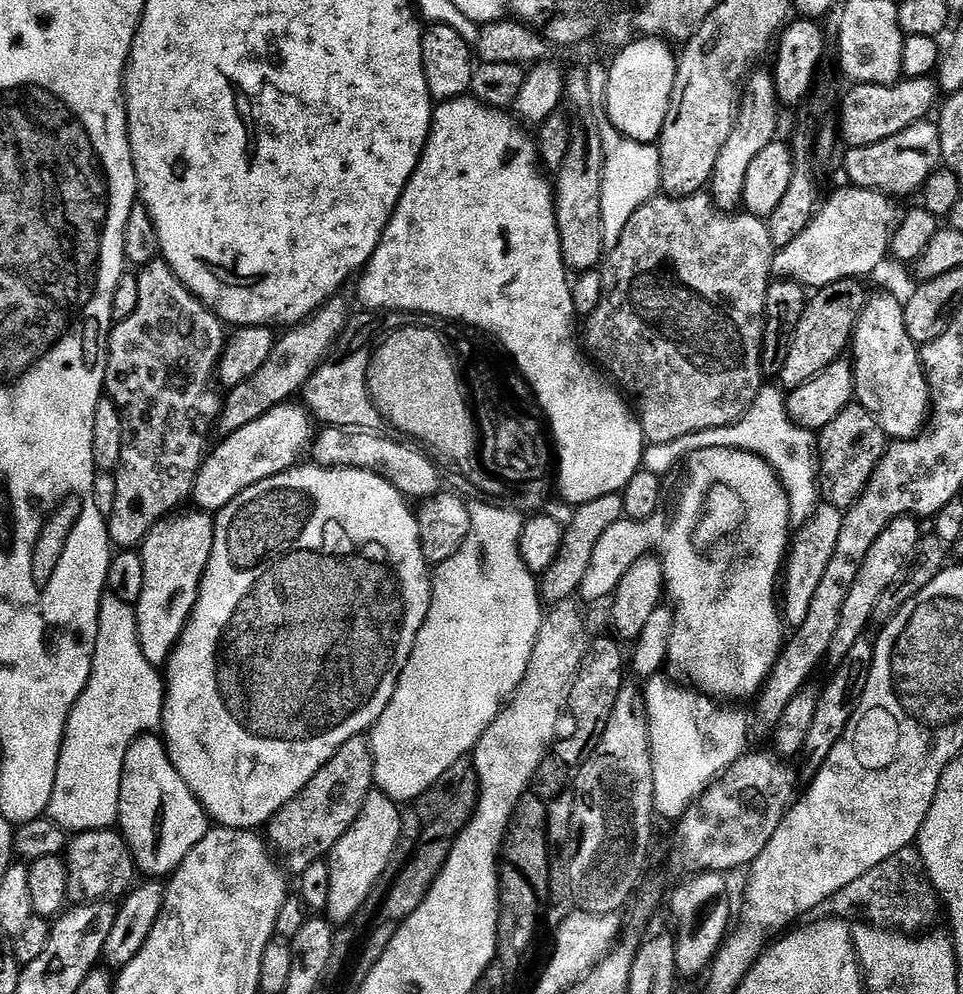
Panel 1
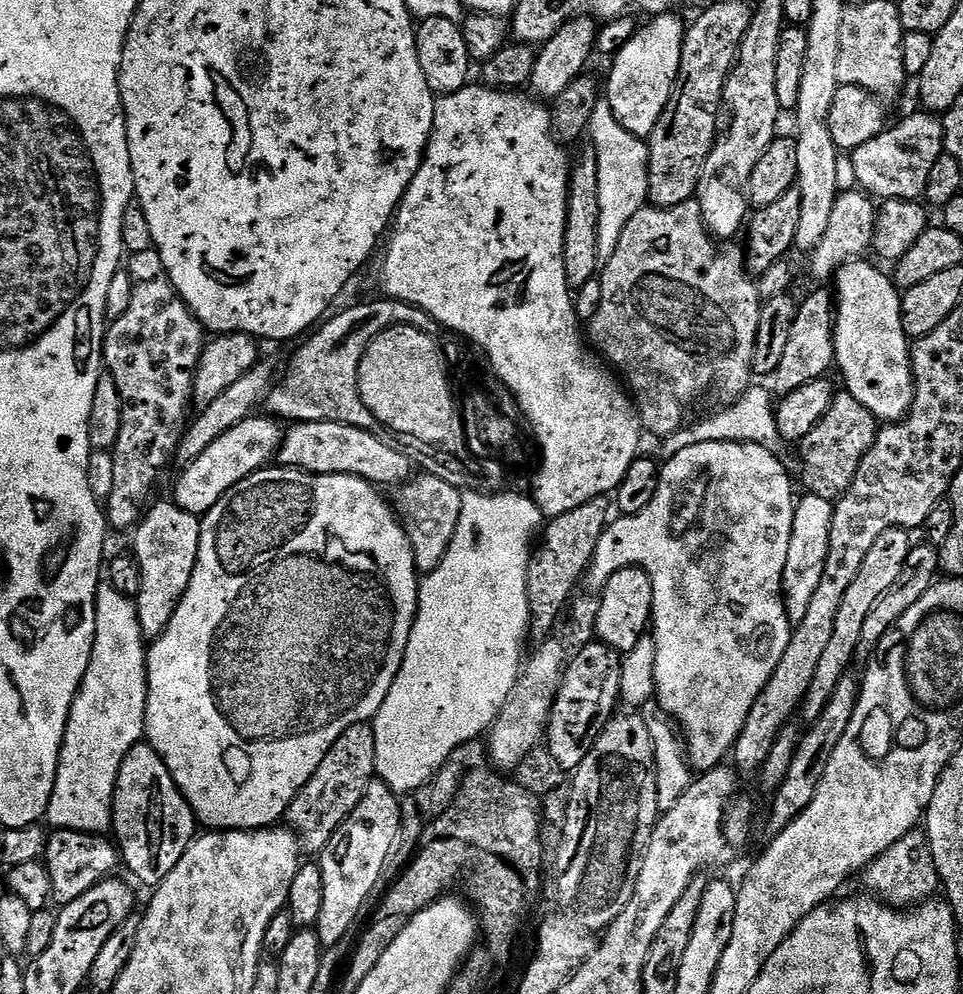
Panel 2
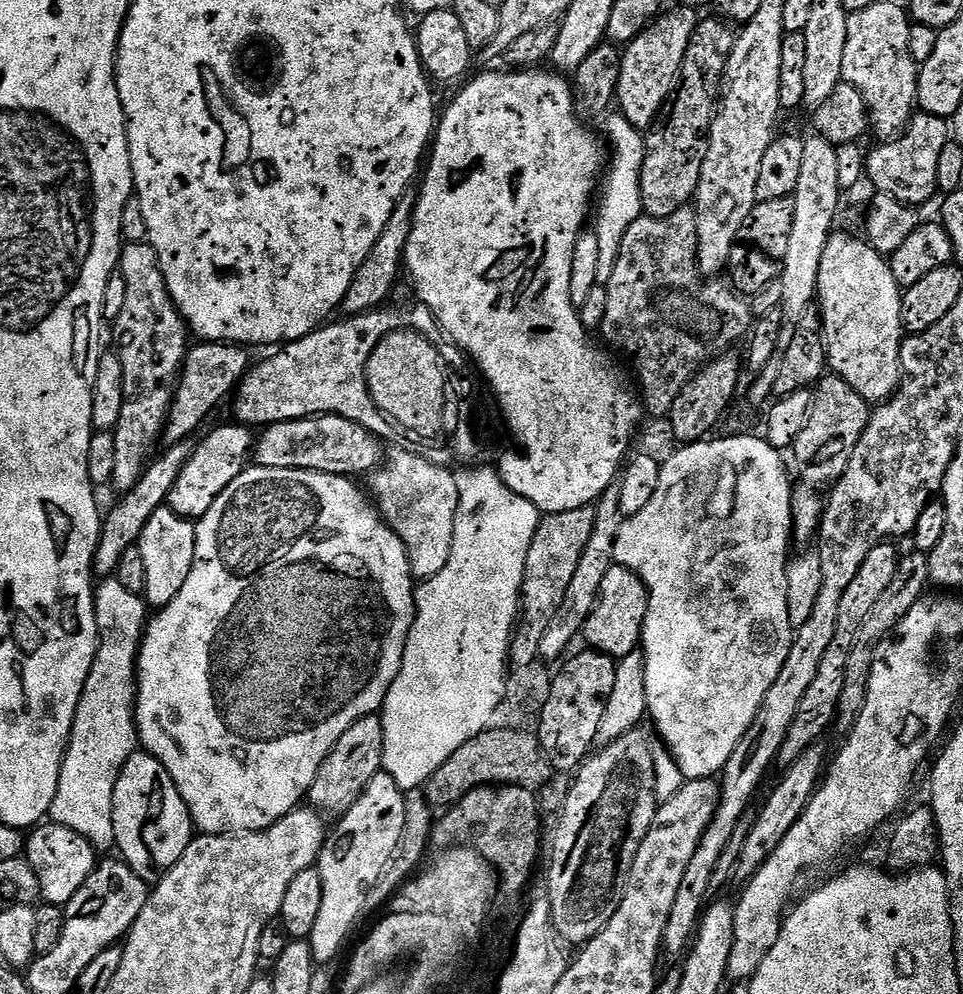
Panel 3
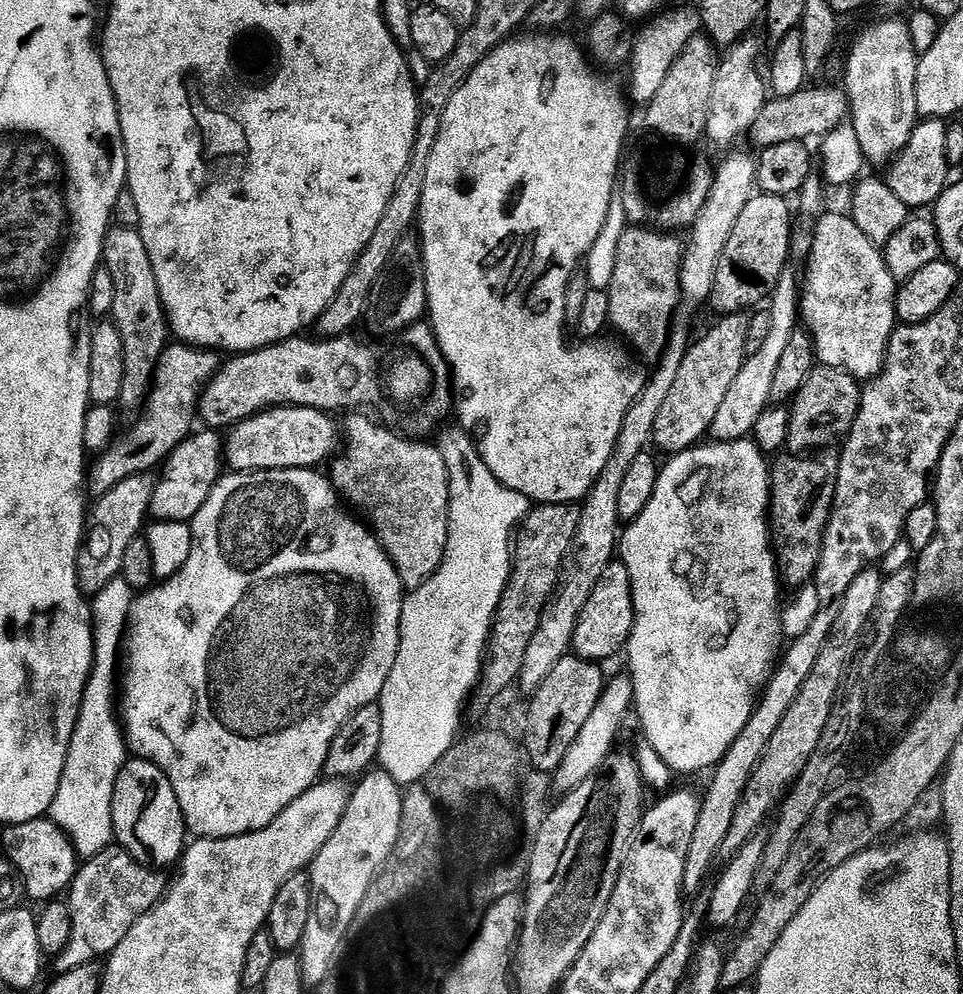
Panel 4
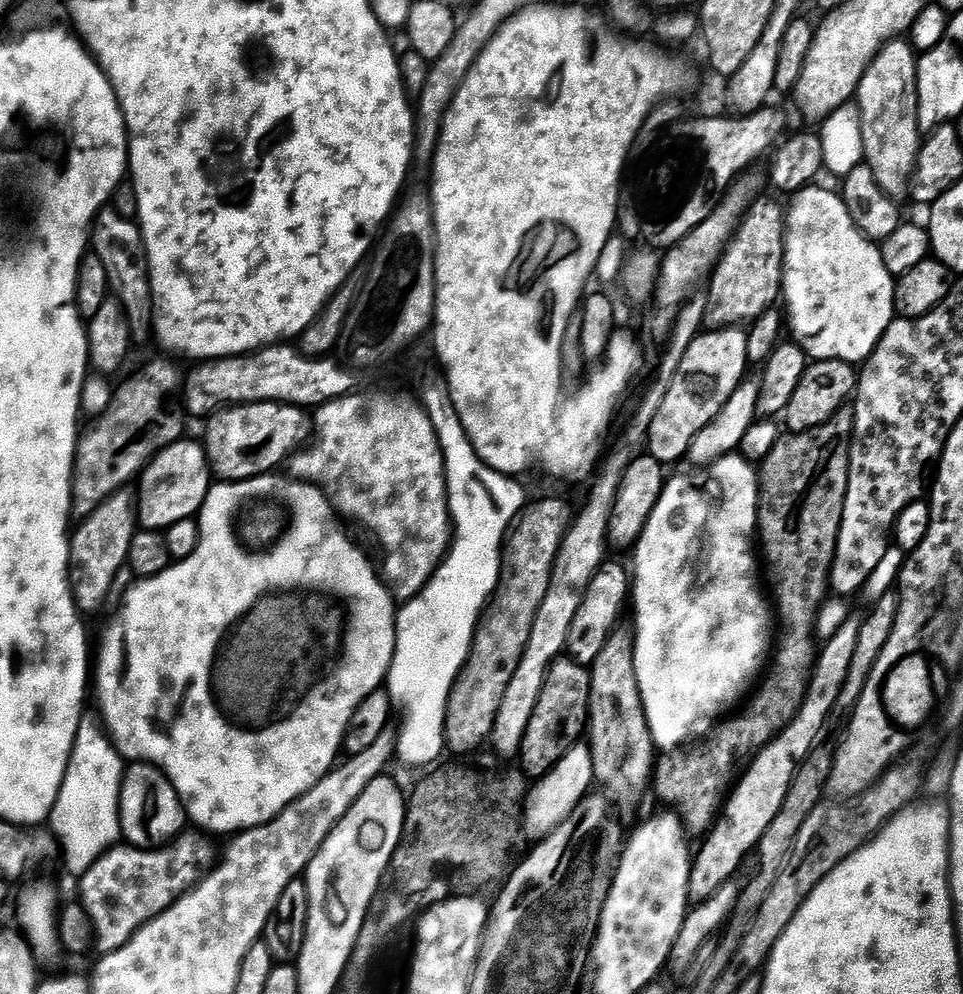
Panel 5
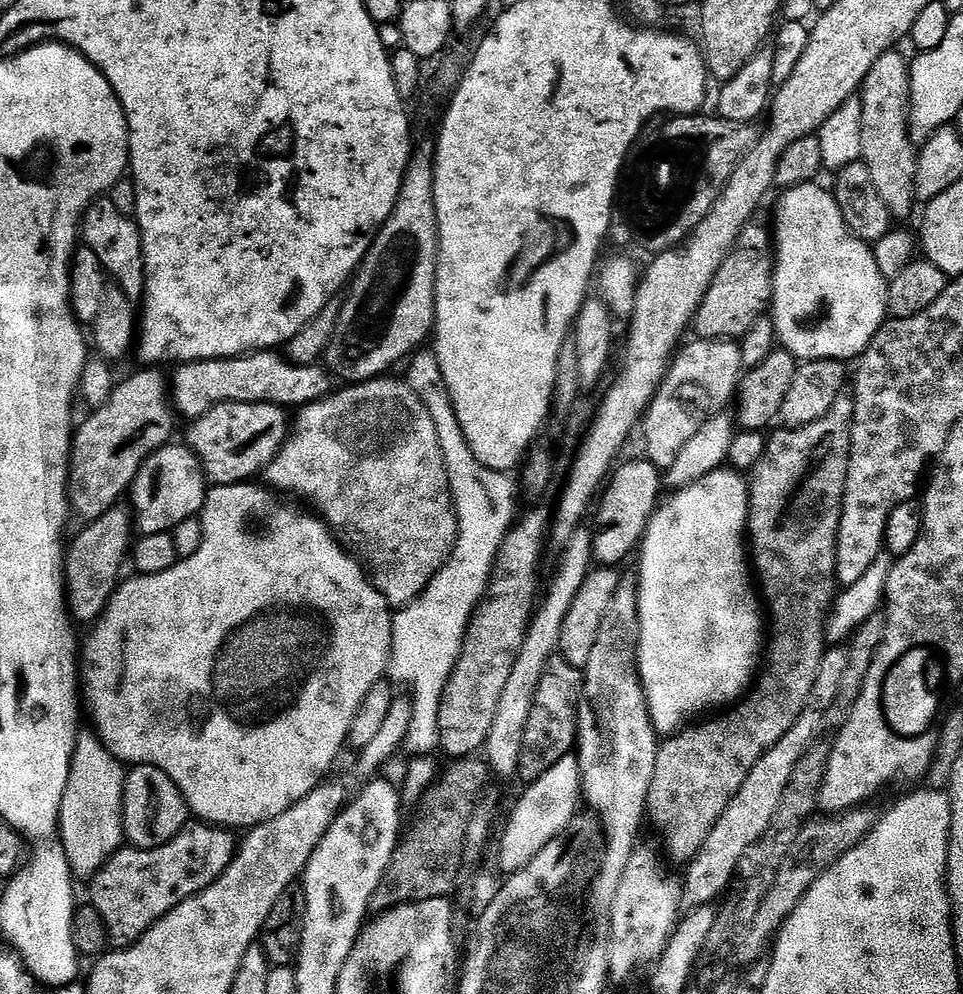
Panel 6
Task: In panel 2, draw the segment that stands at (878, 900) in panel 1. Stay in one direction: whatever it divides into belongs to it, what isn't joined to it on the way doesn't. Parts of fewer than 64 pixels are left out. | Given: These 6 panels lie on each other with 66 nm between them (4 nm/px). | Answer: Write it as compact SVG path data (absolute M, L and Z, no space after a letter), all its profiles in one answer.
M915 830L906 834L890 850L886 850L876 861L868 865L862 873L862 879L869 893L875 899L897 910L909 906L919 906L925 900L933 899L935 892L941 887L940 876L934 866L934 854L928 845L928 833Z

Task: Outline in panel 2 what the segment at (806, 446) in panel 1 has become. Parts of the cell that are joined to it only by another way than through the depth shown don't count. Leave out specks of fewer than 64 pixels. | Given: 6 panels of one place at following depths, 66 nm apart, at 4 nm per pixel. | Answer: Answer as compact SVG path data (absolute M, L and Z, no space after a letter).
M749 386L745 392L731 401L729 408L721 410L717 416L709 420L700 420L697 424L689 423L682 426L674 434L663 437L660 448L661 457L664 460L674 458L678 450L686 450L686 446L694 446L698 442L738 442L739 444L760 444L764 448L775 449L781 443L778 426L776 425L776 408L774 407L774 396L767 387L756 388Z

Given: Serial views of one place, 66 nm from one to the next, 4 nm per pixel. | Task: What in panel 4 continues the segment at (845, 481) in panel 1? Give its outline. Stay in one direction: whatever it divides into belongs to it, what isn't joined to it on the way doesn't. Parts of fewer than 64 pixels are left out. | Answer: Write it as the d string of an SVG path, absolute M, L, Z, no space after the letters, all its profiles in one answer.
M813 368L790 404L787 451L792 454L812 454L832 446L836 439L839 441L847 437L860 412L861 391L861 381L851 376L845 368Z

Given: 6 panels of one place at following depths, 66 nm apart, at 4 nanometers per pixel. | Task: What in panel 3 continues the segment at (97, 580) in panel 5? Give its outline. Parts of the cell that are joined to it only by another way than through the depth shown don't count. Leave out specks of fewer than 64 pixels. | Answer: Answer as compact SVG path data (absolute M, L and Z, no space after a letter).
M192 438L179 440L177 444L171 445L161 460L156 458L149 463L137 484L129 492L123 493L119 497L120 501L109 512L107 509L100 526L100 541L96 547L94 572L97 577L108 578L115 573L118 562L122 562L122 554L126 554L126 550L130 550L139 541L146 522L150 522L159 508L165 507L174 482L178 482L182 466L186 466L196 446L197 441Z

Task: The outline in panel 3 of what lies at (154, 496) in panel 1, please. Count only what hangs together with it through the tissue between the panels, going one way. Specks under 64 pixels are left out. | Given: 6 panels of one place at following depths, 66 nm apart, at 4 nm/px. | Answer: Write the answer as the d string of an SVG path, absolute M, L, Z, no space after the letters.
M125 243L120 249L118 265L119 279L125 282L125 305L121 312L114 316L116 325L112 328L112 336L116 339L114 351L122 362L122 386L124 401L122 402L122 418L118 418L112 432L115 447L114 474L111 487L117 488L117 493L129 492L140 480L145 469L153 459L152 447L161 443L168 422L168 412L176 399L176 386L180 382L180 368L184 365L184 355L190 347L190 329L176 309L170 290L166 286L166 278L160 269L158 254L152 245Z

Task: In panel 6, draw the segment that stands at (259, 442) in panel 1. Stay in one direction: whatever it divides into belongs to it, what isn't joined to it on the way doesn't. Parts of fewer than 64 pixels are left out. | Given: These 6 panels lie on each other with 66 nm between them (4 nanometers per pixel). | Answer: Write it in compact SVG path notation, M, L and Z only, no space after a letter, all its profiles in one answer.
M169 442L147 456L138 474L132 479L130 508L134 513L135 531L140 536L172 532L182 522L201 515L206 495L204 469L191 448L176 443Z

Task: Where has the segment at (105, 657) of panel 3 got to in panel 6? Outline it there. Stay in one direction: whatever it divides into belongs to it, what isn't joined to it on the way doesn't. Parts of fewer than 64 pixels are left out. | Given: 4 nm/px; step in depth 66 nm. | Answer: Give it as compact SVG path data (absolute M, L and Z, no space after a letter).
M81 735L77 739L58 821L58 839L64 845L68 865L77 881L91 881L104 863L121 851L125 843L125 775L125 765L112 757L95 735Z

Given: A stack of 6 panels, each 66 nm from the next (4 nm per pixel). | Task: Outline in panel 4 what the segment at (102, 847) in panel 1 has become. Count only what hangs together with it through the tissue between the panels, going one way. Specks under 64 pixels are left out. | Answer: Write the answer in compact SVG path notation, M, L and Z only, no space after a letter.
M50 818L21 824L9 823L5 828L8 829L4 832L3 855L19 870L25 885L30 889L30 896L43 902L63 897L71 889L82 863L71 838Z

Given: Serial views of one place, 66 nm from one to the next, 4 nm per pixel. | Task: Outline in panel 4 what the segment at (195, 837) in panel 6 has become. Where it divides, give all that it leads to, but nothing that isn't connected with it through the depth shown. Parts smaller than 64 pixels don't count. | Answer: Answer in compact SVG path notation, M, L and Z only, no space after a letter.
M115 847L81 863L66 896L68 909L72 911L72 937L55 957L57 973L63 974L111 956L134 925L164 899L166 880L164 884L159 875L163 876L149 865L138 863L128 852Z

